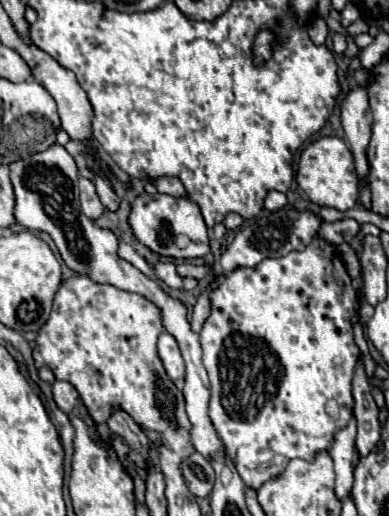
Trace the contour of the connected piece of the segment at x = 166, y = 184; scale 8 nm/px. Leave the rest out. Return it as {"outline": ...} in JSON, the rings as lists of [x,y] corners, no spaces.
{"outline":[[[158,178],[156,182],[154,182],[154,186],[158,188],[158,192],[162,192],[162,194],[170,194],[170,196],[176,196],[176,198],[184,198],[184,196],[188,196],[186,194],[186,188],[182,186],[182,182],[180,182],[180,178]]]}

